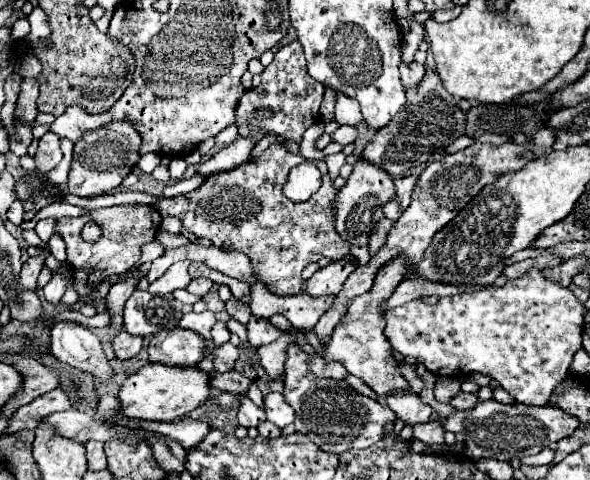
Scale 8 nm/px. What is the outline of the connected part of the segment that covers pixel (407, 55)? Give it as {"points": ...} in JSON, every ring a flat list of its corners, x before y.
{"points":[[411,21,411,29,409,29,409,33,405,35,405,45,403,45,403,63,405,63,405,65,413,63,413,55,415,55,415,51,417,51,419,43,421,43,421,35,423,35,421,25,415,23,415,21]]}

